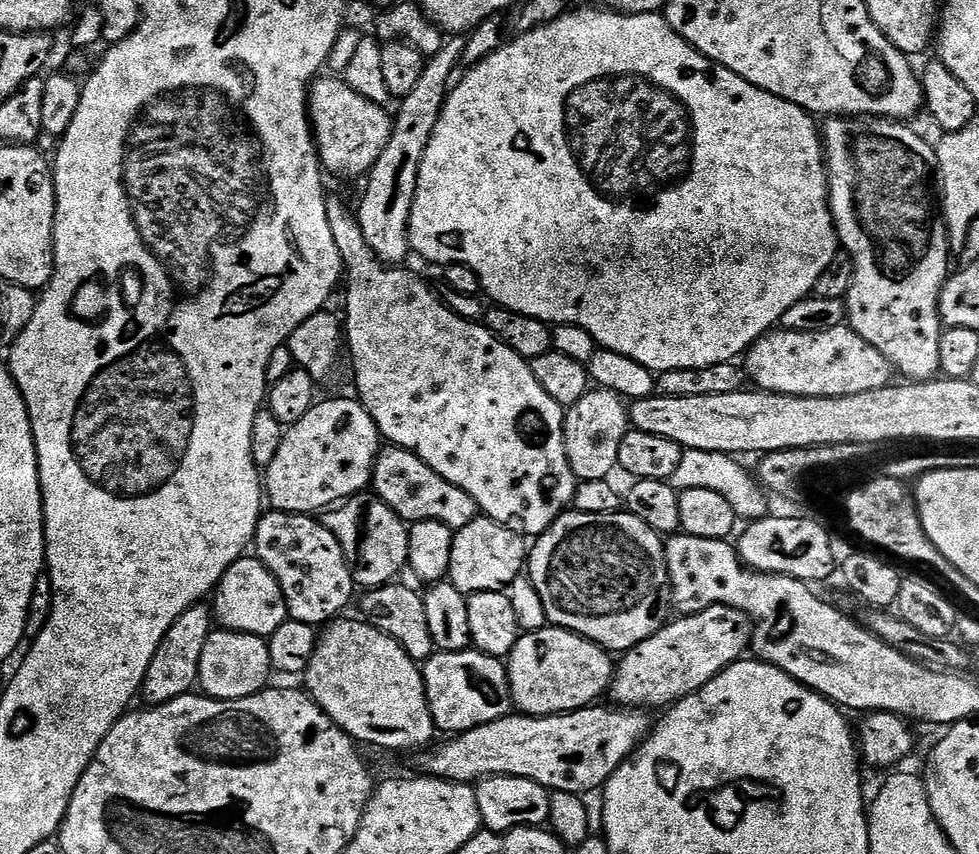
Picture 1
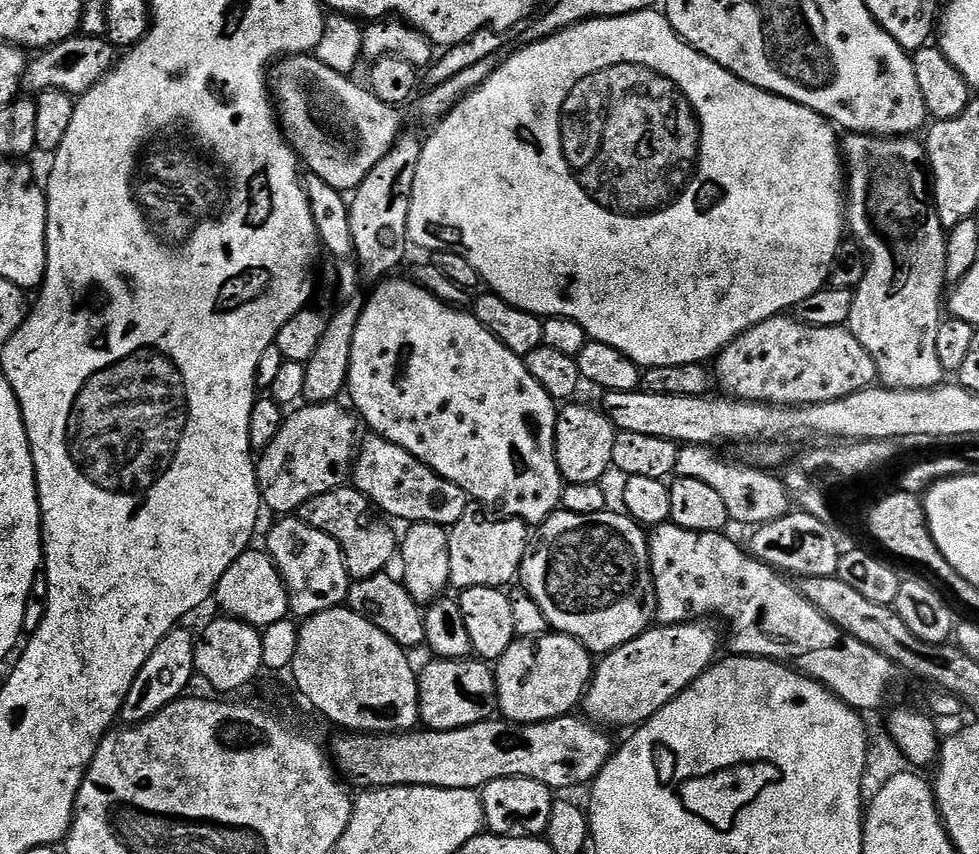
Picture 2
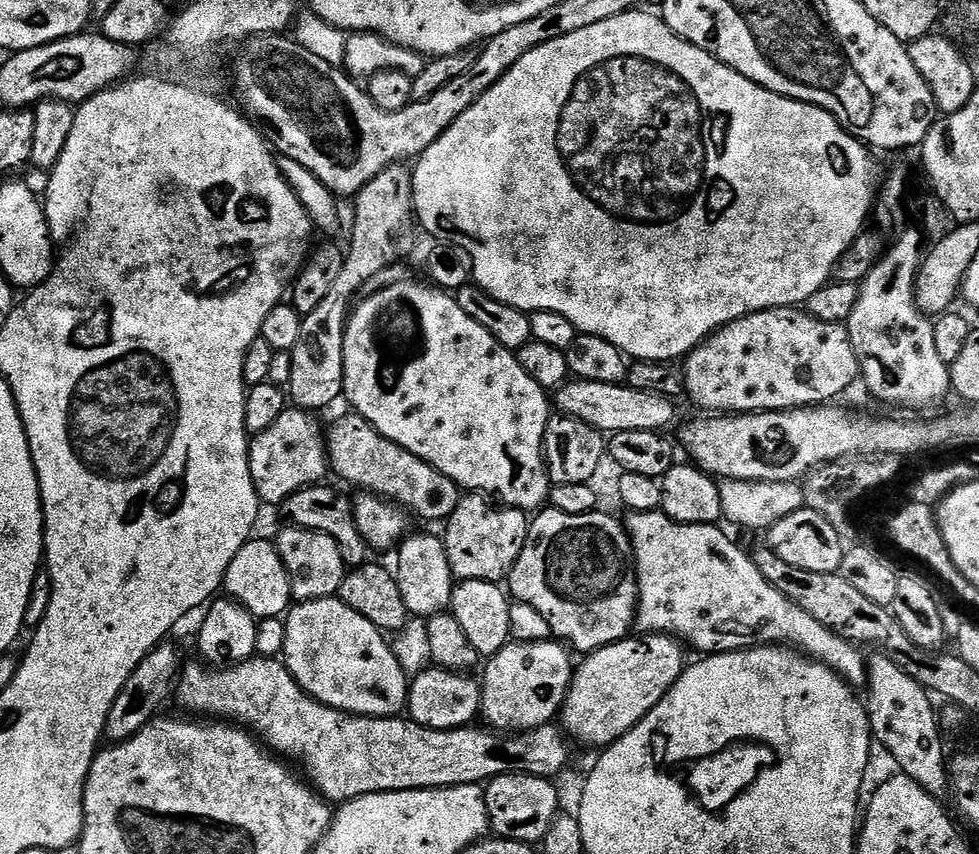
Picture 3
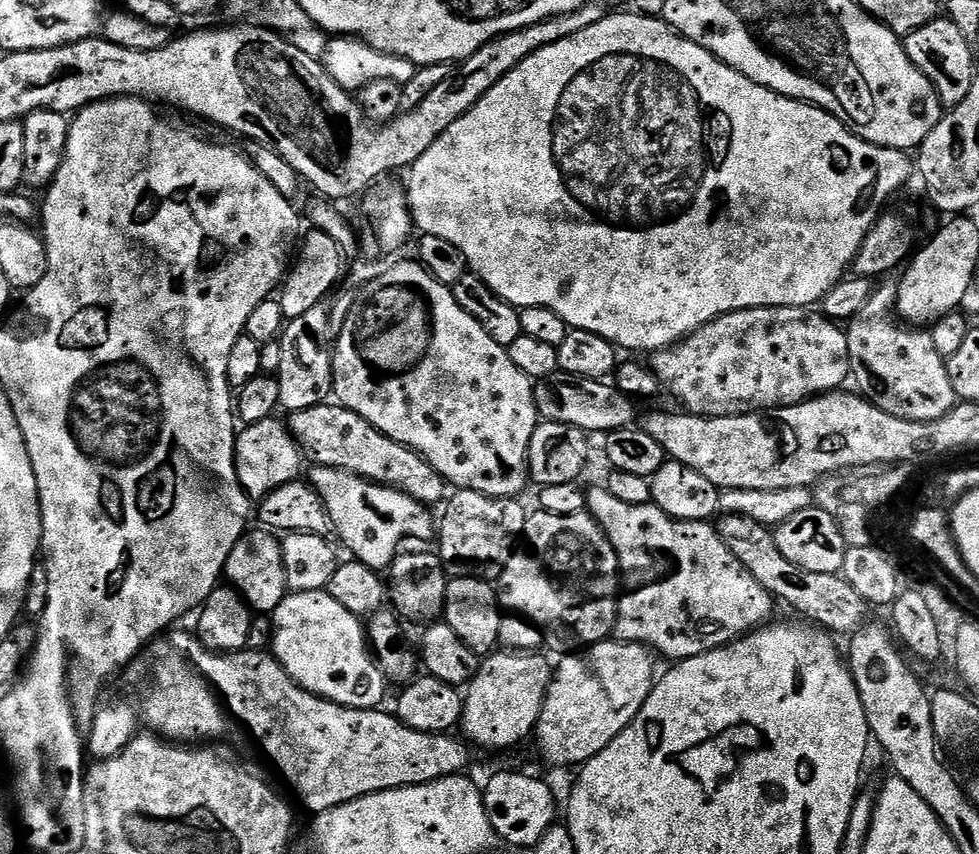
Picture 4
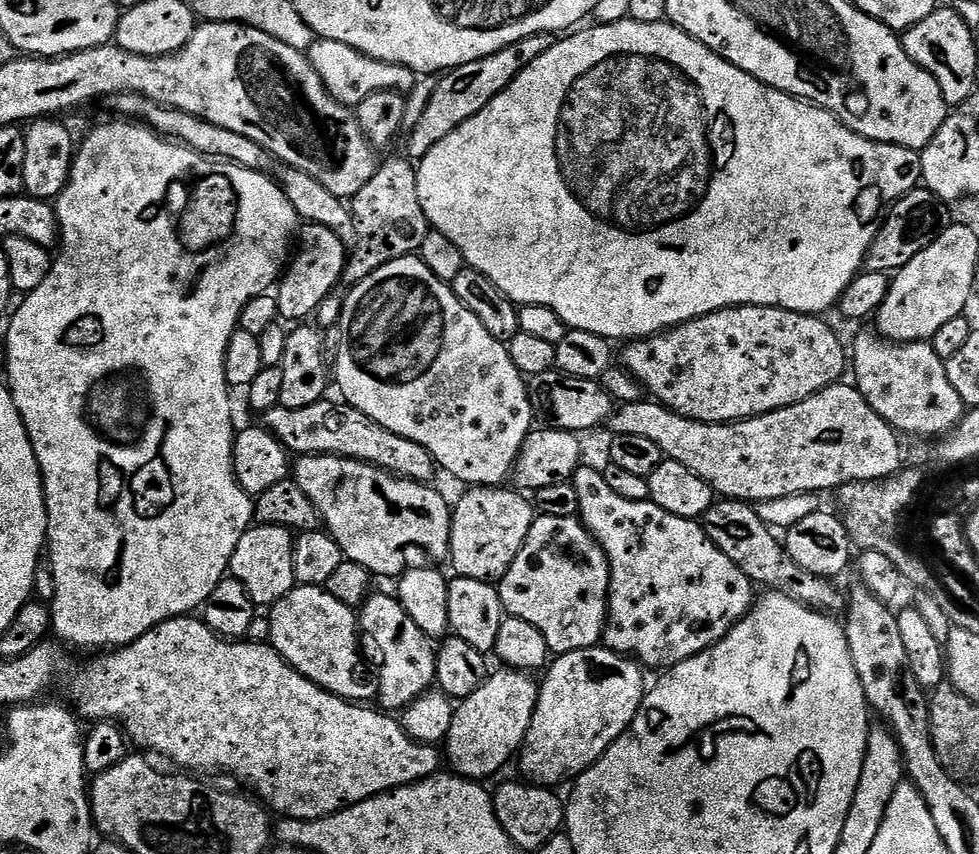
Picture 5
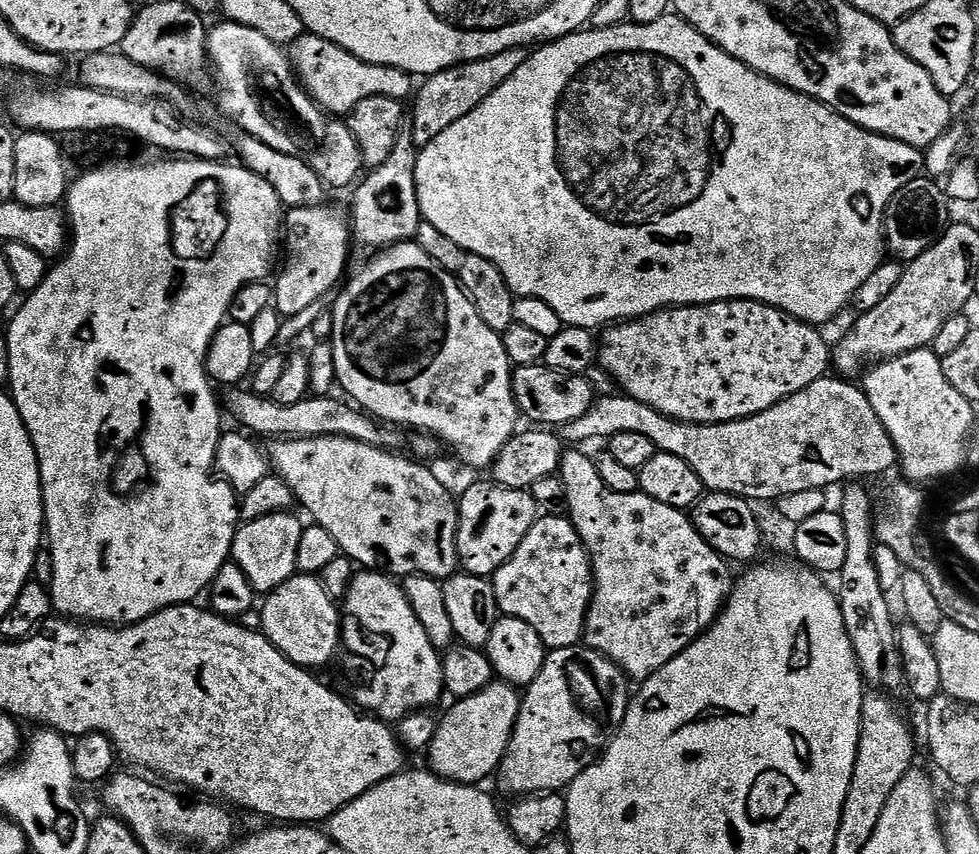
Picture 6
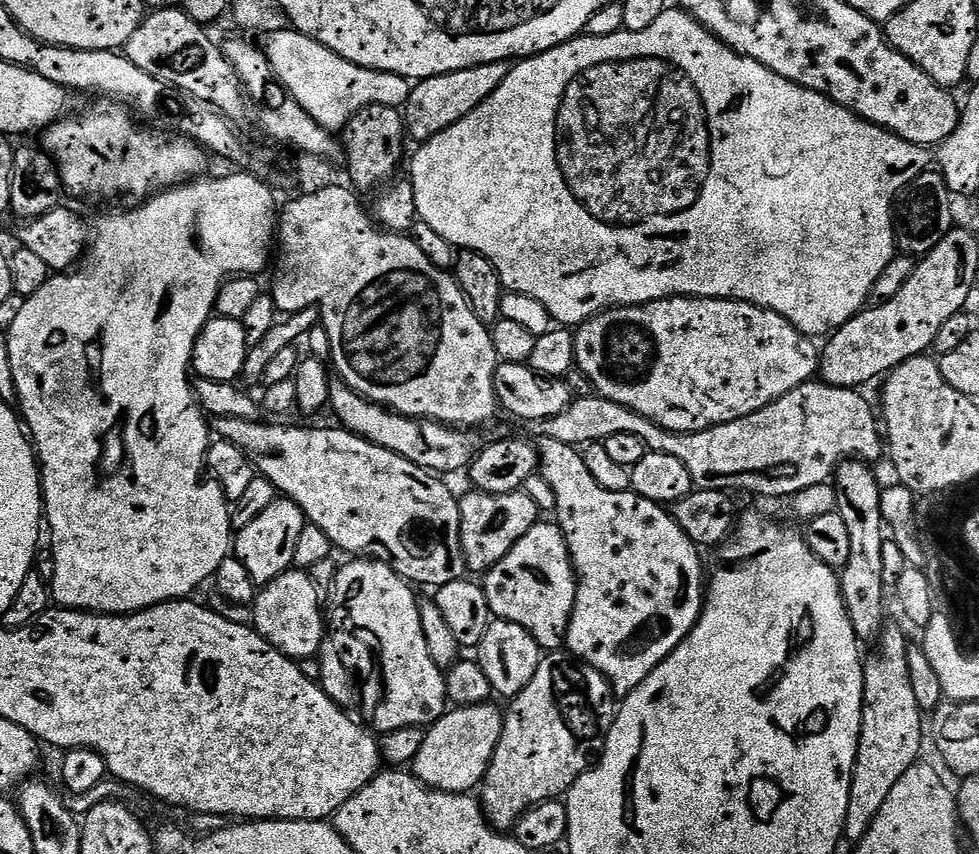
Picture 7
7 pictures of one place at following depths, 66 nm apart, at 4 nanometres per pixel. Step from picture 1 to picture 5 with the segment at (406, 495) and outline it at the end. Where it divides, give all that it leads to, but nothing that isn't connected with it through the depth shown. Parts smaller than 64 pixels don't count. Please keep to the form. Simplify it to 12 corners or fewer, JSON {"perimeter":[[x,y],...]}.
{"perimeter":[[331,398],[271,408],[262,424],[297,457],[344,456],[421,482],[418,442]]}

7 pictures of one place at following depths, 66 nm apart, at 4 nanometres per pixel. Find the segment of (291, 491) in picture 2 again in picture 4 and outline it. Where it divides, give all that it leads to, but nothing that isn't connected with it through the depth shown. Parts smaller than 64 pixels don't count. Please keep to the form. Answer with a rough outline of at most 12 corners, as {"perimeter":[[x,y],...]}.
{"perimeter":[[283,419],[239,429],[240,484],[259,502],[301,479],[305,453]]}

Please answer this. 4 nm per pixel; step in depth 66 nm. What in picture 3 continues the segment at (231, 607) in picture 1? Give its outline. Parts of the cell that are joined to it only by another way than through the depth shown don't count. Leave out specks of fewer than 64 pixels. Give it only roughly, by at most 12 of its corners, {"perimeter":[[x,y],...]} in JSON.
{"perimeter":[[271,539],[234,554],[222,588],[260,620],[293,603]]}

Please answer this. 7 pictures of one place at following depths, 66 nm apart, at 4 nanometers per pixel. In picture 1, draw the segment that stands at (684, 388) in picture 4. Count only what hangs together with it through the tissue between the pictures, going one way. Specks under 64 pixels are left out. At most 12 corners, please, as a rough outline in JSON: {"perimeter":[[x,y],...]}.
{"perimeter":[[847,326],[769,330],[742,368],[806,398],[889,387],[888,359]]}

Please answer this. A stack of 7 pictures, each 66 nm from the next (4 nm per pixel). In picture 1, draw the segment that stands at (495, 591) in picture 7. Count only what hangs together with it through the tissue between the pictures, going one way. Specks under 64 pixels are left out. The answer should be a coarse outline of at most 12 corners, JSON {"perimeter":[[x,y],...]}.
{"perimeter":[[565,510],[526,576],[547,623],[629,652],[662,626],[616,512]]}

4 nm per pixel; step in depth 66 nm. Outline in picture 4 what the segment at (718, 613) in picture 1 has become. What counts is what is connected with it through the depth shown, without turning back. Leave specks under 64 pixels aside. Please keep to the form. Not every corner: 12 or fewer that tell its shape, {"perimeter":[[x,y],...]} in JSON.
{"perimeter":[[616,638],[555,665],[534,733],[583,766],[650,698],[657,657]]}

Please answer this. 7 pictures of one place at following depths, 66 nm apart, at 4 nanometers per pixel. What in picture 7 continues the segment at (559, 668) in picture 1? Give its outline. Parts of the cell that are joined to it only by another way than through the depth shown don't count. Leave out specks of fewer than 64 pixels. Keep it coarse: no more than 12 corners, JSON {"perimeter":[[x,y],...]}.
{"perimeter":[[489,702],[445,711],[412,775],[439,792],[483,785],[505,717]]}

